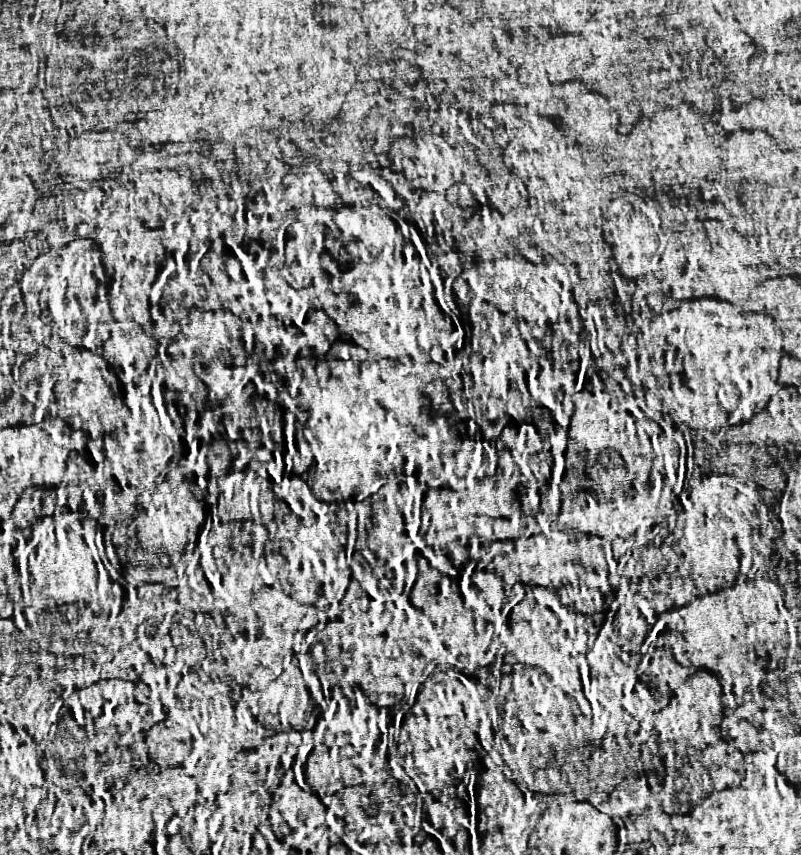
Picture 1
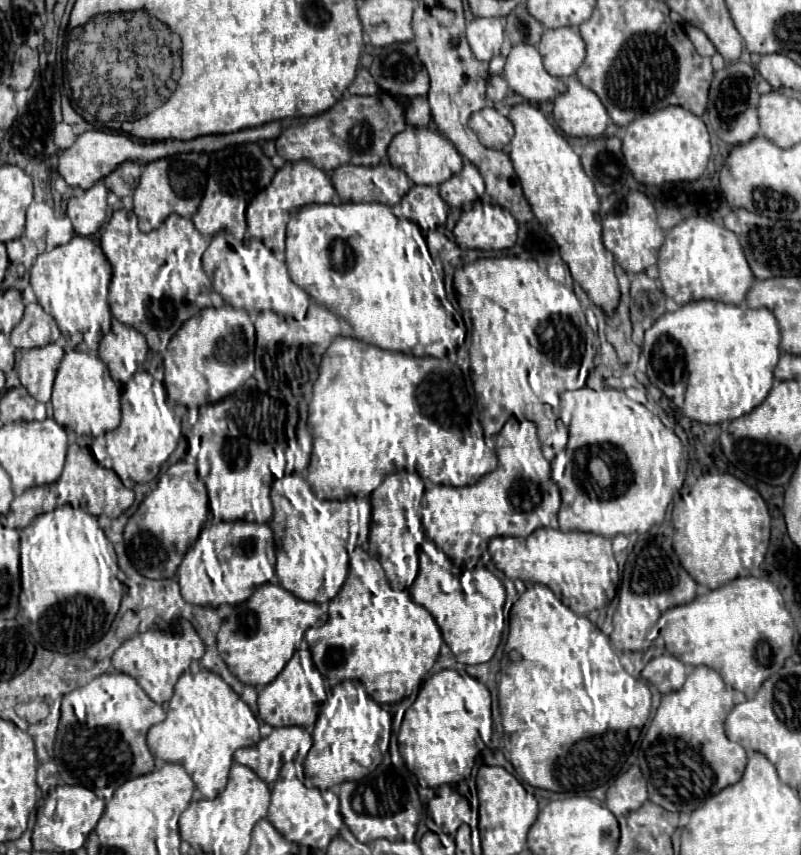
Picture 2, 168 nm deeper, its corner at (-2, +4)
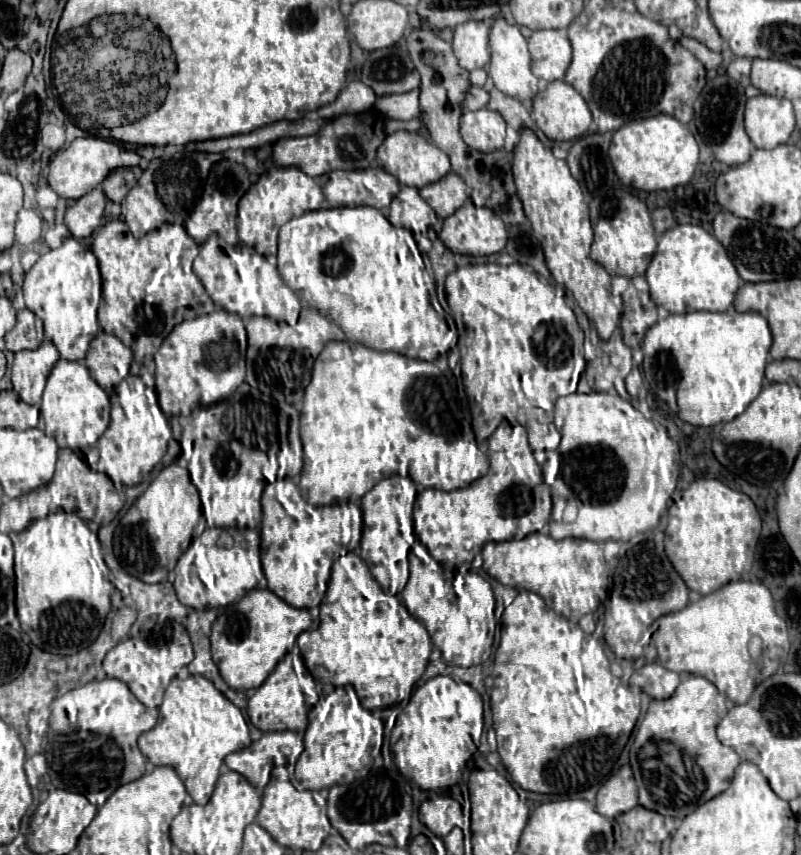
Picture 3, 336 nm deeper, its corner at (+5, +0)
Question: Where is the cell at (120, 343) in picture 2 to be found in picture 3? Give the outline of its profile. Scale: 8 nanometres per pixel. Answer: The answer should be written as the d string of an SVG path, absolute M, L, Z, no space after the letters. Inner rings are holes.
M100 333L92 343L84 359L92 379L104 387L116 387L128 373L132 363L132 349L124 345L112 333Z

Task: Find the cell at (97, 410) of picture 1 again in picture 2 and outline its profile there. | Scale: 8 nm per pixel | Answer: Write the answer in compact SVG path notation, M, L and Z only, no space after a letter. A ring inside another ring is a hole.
M67 351L55 377L53 385L53 419L75 431L81 437L99 437L107 431L113 431L121 423L121 407L119 407L119 387L109 377L107 365L95 353Z

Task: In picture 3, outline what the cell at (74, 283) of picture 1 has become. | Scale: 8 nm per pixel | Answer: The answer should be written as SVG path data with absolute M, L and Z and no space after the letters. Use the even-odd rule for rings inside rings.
M68 237L58 249L40 255L34 267L26 273L23 285L26 301L24 309L34 311L42 319L46 339L56 345L62 359L84 359L90 341L100 333L100 325L96 319L100 287L102 279L98 259L74 237Z

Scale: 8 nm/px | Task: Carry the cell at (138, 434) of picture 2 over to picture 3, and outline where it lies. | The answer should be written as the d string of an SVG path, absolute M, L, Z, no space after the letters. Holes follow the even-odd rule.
M128 375L114 389L110 427L85 455L87 464L91 469L108 475L115 486L127 487L142 483L144 479L150 477L150 471L154 469L154 465L158 465L160 459L164 457L168 439L172 437L170 433L166 433L164 437L158 431L158 427L152 427L152 425L154 425L154 417L148 411L144 383L136 375Z

